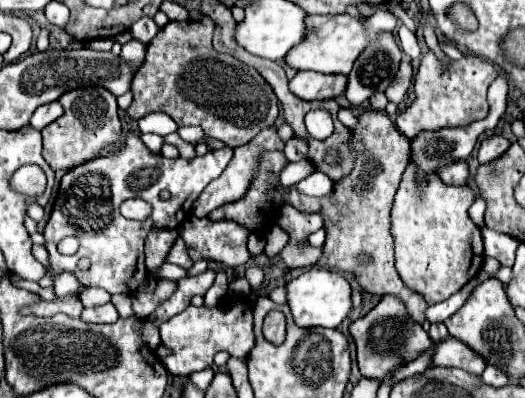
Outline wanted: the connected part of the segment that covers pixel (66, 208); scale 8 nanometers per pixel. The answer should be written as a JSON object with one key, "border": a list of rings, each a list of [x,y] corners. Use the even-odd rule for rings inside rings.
{"border":[[[128,135],[122,149],[100,155],[80,167],[74,167],[72,171],[66,171],[60,181],[50,219],[46,221],[42,231],[52,273],[60,275],[62,271],[70,271],[76,275],[82,287],[100,287],[110,295],[134,293],[140,283],[148,279],[148,271],[144,265],[146,235],[152,229],[178,229],[180,223],[192,215],[194,201],[204,191],[204,187],[226,169],[232,153],[232,147],[224,147],[218,151],[208,151],[204,157],[194,157],[190,161],[182,157],[166,159],[162,155],[150,153],[140,137]],[[162,189],[170,191],[172,197],[168,201],[162,201],[158,197]],[[130,197],[148,201],[154,209],[152,217],[148,217],[146,221],[124,219],[120,215],[120,203]],[[68,235],[78,237],[80,247],[74,255],[60,255],[56,245],[62,241],[62,237]],[[80,257],[92,259],[88,271],[78,269]]]}

